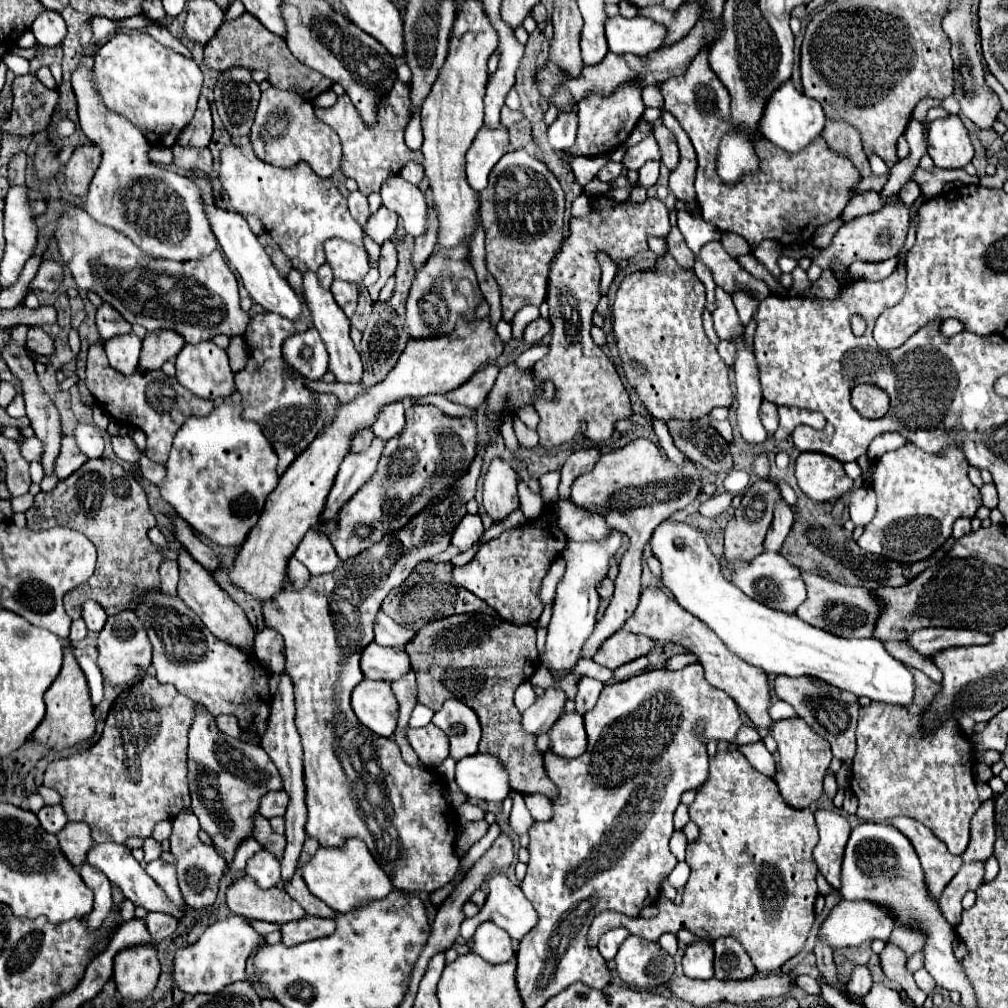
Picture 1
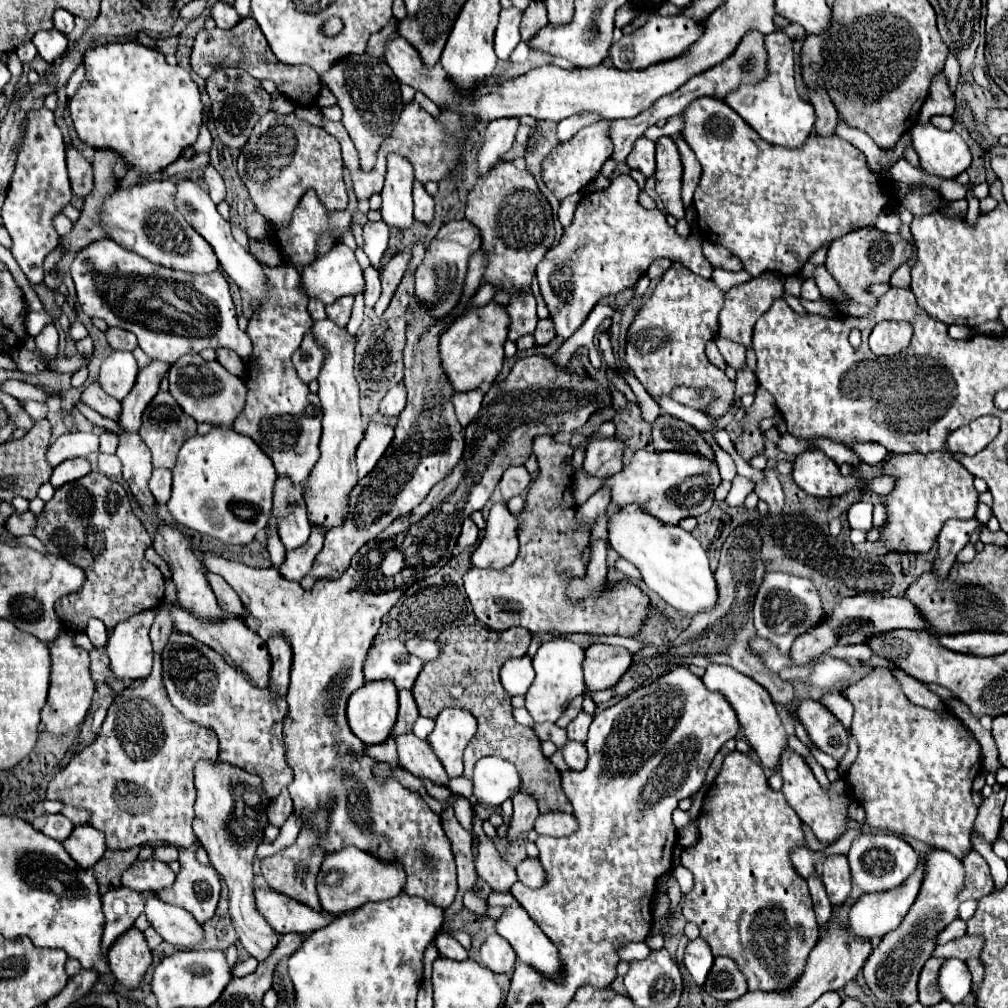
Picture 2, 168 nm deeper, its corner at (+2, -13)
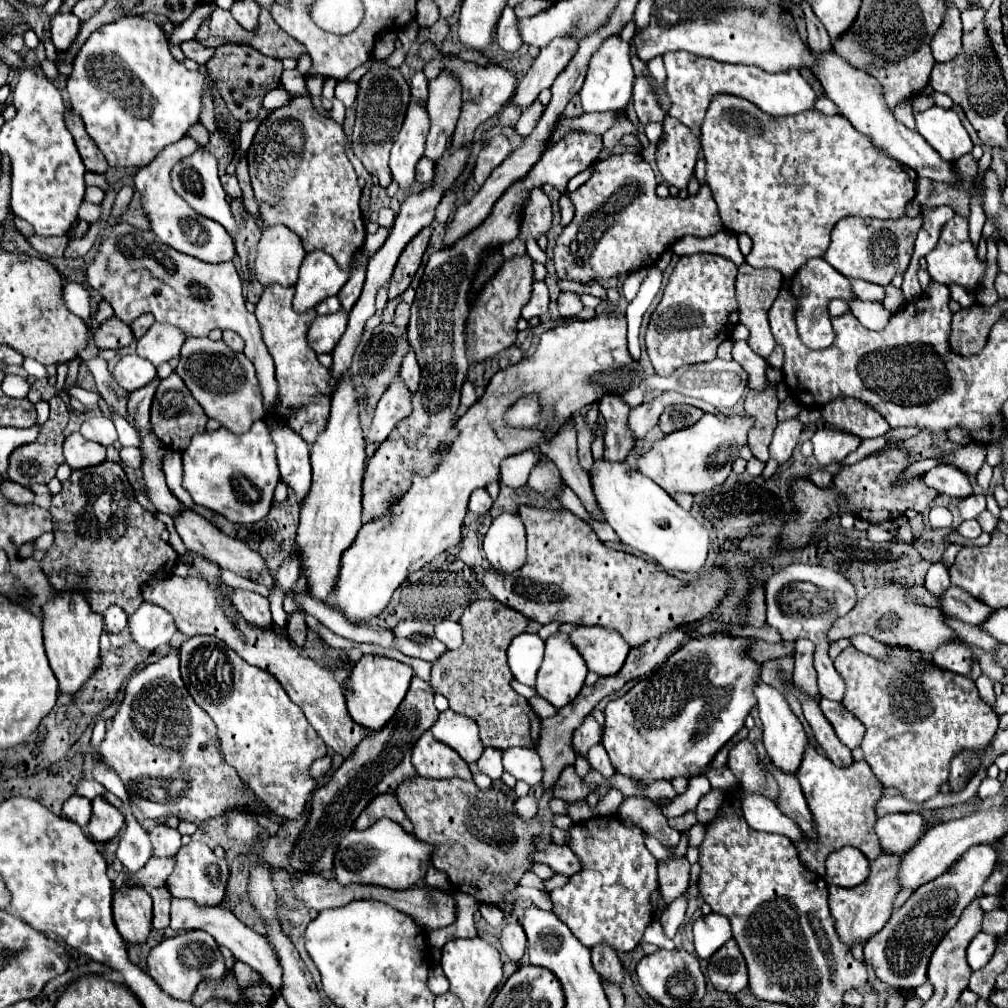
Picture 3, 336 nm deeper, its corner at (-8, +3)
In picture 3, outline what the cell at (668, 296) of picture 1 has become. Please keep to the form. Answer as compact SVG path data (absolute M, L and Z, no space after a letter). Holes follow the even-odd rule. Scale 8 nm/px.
M691 254L679 258L645 336L647 354L659 376L669 376L683 364L713 360L719 344L731 338L731 330L739 324L735 276L737 266L717 254Z

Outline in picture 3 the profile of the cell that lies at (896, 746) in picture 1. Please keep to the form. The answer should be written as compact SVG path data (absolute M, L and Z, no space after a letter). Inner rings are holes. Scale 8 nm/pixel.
M853 646L845 648L835 658L835 670L845 680L845 696L841 700L841 706L853 716L857 716L867 728L861 748L875 776L879 776L879 780L885 786L893 786L901 790L901 794L907 800L923 802L935 796L939 792L939 786L947 782L949 762L953 760L955 754L959 754L965 748L983 748L993 740L999 718L991 710L991 706L981 700L977 686L971 678L937 668L931 662L929 654L913 652L899 646L887 646L887 648L889 648L889 660L877 660L873 656L855 650ZM917 664L925 664L925 672L917 674L917 670L913 668Z

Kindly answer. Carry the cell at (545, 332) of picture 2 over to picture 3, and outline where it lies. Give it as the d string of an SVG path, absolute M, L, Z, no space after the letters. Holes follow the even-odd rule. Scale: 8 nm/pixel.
M561 292L557 304L559 304L559 314L563 318L575 316L575 314L579 314L583 310L583 302L575 292Z

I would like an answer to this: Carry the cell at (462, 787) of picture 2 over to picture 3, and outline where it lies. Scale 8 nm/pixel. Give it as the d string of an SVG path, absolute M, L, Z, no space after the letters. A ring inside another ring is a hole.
M485 748L483 756L479 758L479 768L481 772L485 772L491 780L499 780L501 772L503 772L503 764L501 764L501 752L497 748Z

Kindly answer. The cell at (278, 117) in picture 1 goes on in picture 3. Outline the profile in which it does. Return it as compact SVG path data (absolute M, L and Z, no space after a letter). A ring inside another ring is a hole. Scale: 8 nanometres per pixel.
M309 96L293 98L291 104L275 110L257 130L251 148L247 150L251 184L255 190L255 198L259 202L259 218L263 228L283 224L293 230L301 242L305 252L323 250L335 258L337 266L349 270L355 254L363 248L367 230L359 208L361 188L357 184L357 174L343 150L345 132L333 120L321 116L321 112L311 104Z

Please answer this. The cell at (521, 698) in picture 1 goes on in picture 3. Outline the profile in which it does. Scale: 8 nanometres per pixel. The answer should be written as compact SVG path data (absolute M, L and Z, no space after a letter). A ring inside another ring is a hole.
M531 698L529 704L531 704L531 708L535 710L535 714L537 714L541 720L543 720L543 718L551 718L551 716L555 716L555 712L557 712L557 708L553 708L551 704L547 704L547 700L543 700L543 698Z

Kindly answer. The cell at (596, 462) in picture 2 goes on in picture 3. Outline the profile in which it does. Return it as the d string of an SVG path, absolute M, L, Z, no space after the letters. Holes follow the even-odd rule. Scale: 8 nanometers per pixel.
M665 392L661 396L657 396L651 404L641 404L637 408L631 410L629 414L629 428L635 436L635 440L641 440L657 422L659 422L659 416L663 414L663 410L671 404L689 404L689 406L695 406L695 408L701 408L705 413L713 413L721 420L728 418L716 408L703 402L703 400L697 400L697 398L687 398L683 394L677 394L677 392Z

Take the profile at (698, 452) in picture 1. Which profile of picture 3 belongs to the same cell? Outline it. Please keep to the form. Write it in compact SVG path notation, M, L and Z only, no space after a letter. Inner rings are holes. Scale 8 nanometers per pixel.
M675 404L675 406L667 408L667 410L661 414L659 428L661 428L663 434L671 434L671 432L675 432L675 430L683 430L683 428L695 424L701 416L703 416L703 412L701 412L699 408L685 406L685 404Z

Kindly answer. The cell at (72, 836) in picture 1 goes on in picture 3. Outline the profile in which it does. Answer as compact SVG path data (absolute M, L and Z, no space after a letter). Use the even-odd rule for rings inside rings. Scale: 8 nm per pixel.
M97 796L93 800L93 814L89 820L89 836L95 842L109 842L123 828L125 820L121 810L111 806L105 798Z

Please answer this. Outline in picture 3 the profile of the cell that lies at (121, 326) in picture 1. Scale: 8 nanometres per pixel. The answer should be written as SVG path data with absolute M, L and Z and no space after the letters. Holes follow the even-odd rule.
M143 314L143 316L139 316L133 324L131 324L131 330L133 330L133 334L135 334L135 338L141 338L147 330L149 330L149 326L155 322L155 318L151 316L151 314Z

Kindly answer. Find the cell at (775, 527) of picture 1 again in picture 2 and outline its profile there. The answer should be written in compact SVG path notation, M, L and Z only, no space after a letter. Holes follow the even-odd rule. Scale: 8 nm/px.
M765 470L765 482L755 486L755 494L759 496L759 500L767 502L771 516L783 512L783 490L779 484L779 474L775 470Z

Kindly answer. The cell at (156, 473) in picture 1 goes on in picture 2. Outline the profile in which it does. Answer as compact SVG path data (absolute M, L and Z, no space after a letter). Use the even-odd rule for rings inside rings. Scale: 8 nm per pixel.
M163 468L153 470L153 476L149 480L149 490L159 504L165 504L171 492L171 470L163 470Z

